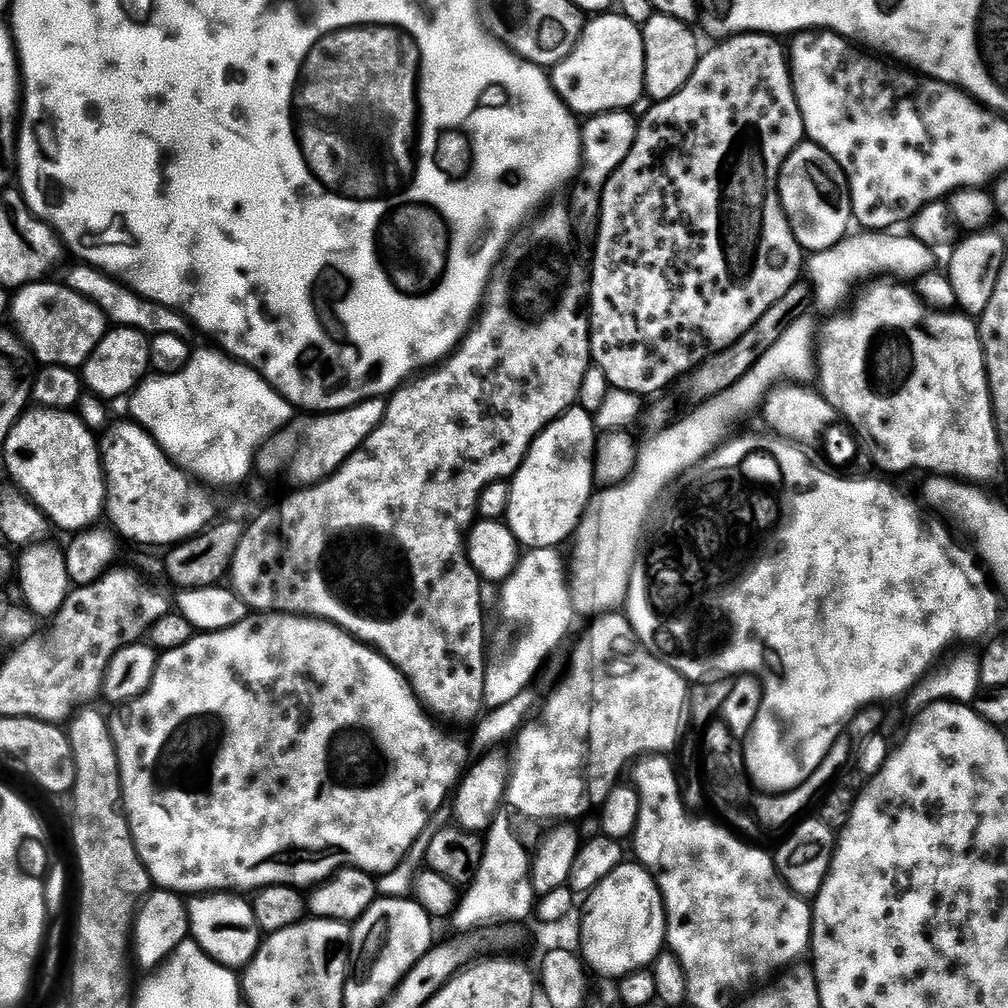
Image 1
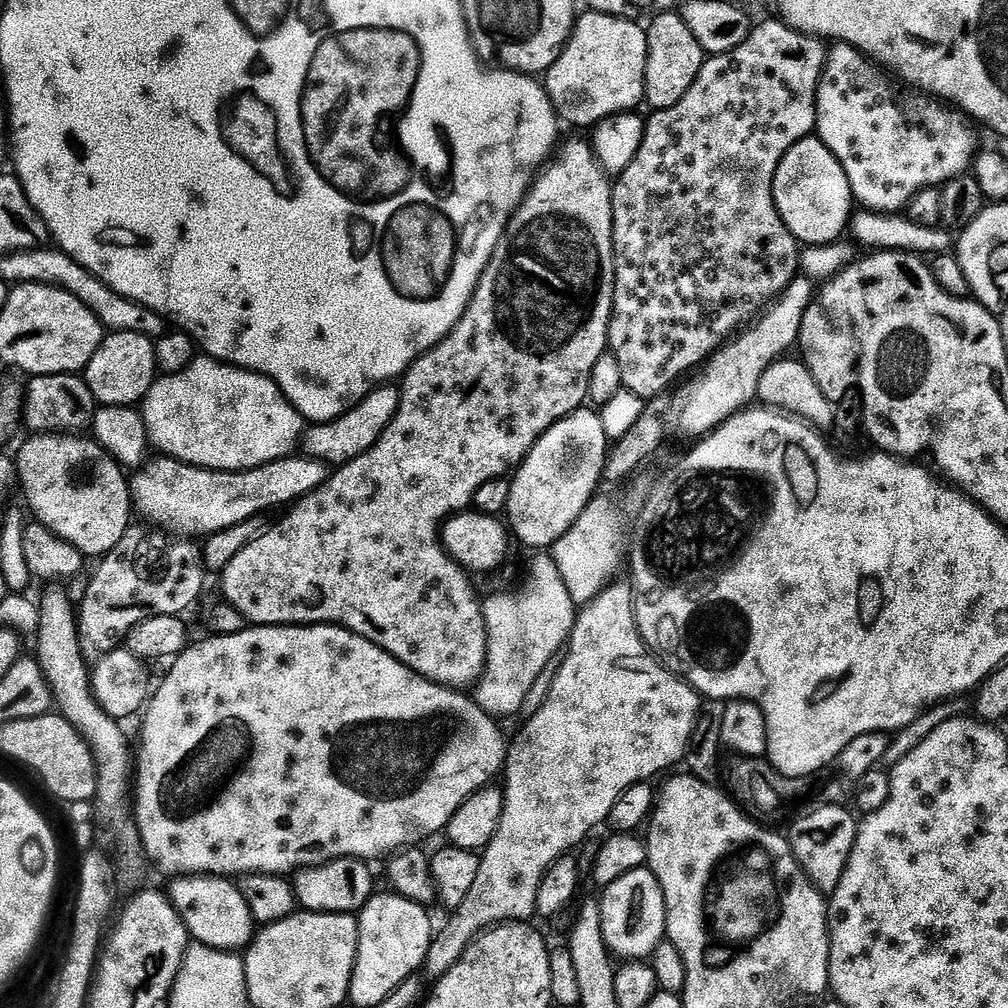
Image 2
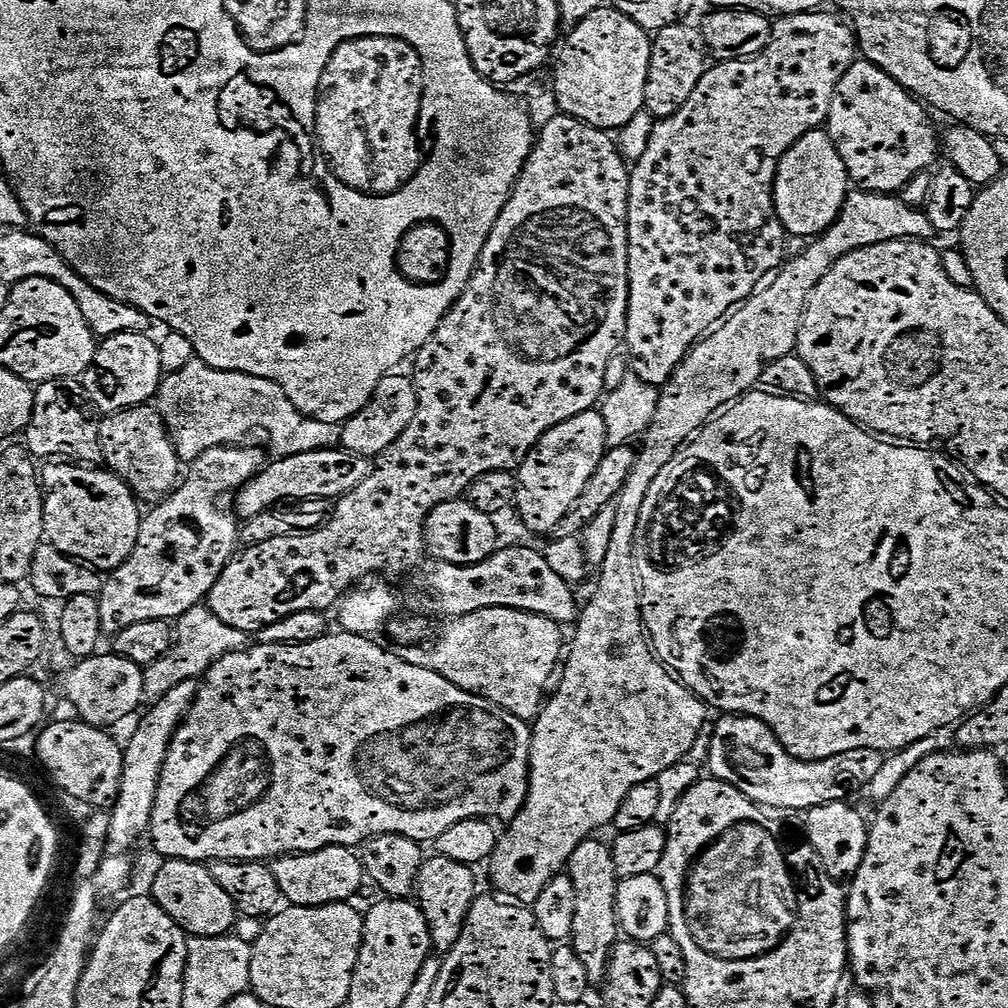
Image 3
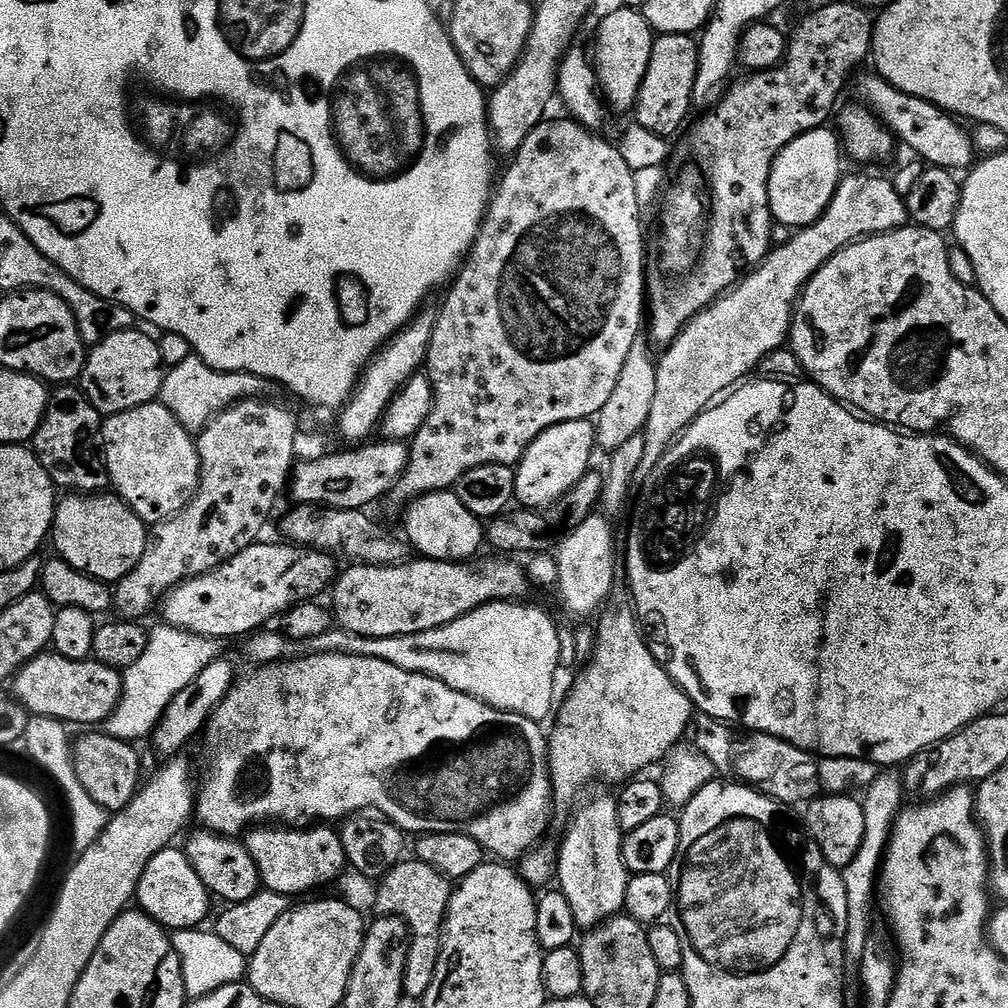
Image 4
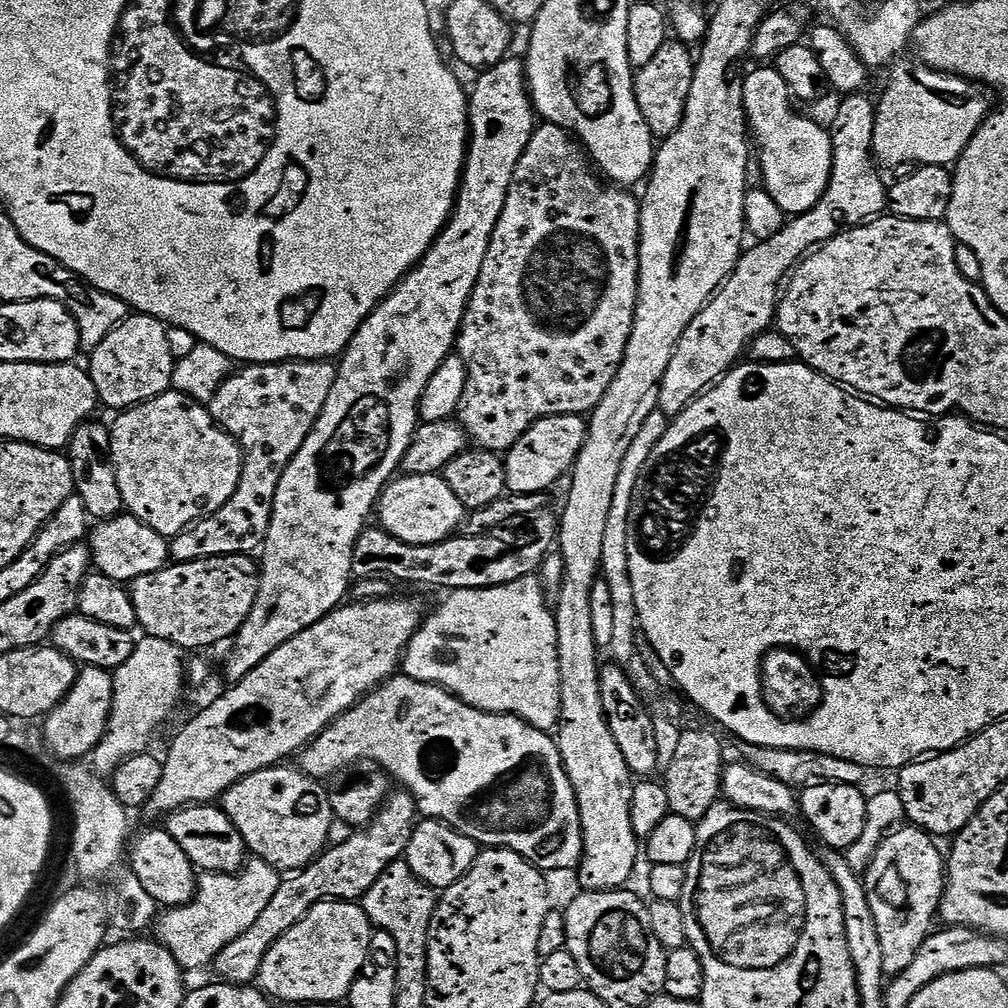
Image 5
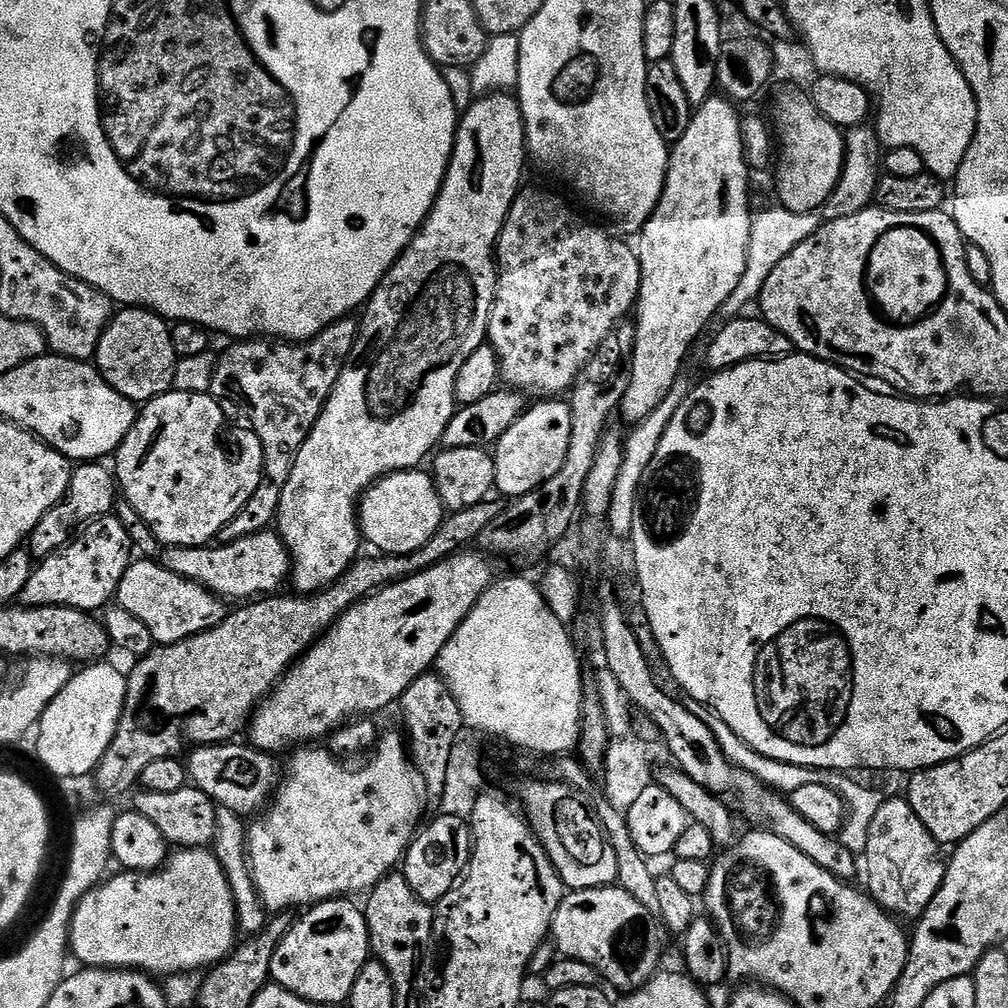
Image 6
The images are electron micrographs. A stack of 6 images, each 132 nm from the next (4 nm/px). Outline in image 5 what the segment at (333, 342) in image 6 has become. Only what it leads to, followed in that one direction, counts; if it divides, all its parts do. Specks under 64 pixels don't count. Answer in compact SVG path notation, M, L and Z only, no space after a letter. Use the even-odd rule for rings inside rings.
M285 360L283 364L249 364L233 371L224 381L223 386L216 392L216 397L210 401L210 411L217 424L239 442L240 450L244 453L240 485L230 502L226 502L226 506L197 520L192 527L171 541L170 556L175 563L206 560L210 556L252 554L255 553L255 548L257 551L263 545L270 526L278 482L286 466L290 466L298 450L302 450L302 442L306 442L310 430L314 430L326 406L326 398L330 398L337 371L337 365L327 360Z

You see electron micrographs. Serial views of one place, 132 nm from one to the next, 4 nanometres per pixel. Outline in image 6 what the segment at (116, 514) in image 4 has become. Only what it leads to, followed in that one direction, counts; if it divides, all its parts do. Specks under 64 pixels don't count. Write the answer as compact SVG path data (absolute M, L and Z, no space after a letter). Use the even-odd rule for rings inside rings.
M265 530L247 536L241 540L230 540L217 543L215 546L205 546L203 548L169 548L165 547L162 552L162 563L165 568L169 568L174 574L182 578L192 580L195 584L201 584L208 589L213 596L220 597L225 602L240 600L238 602L252 602L257 598L271 597L279 593L283 584L287 585L292 571L292 562L288 555L288 547L275 531Z

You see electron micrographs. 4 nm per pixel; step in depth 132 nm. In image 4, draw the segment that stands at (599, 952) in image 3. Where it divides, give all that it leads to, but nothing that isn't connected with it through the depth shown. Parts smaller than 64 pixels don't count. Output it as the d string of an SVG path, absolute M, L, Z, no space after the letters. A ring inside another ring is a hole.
M608 796L592 800L572 820L572 829L564 836L564 845L558 848L558 888L564 893L570 910L574 910L574 922L577 929L591 930L604 921L619 916L625 911L624 899L628 889L630 873L624 861L624 837L626 833L620 826L618 803Z

